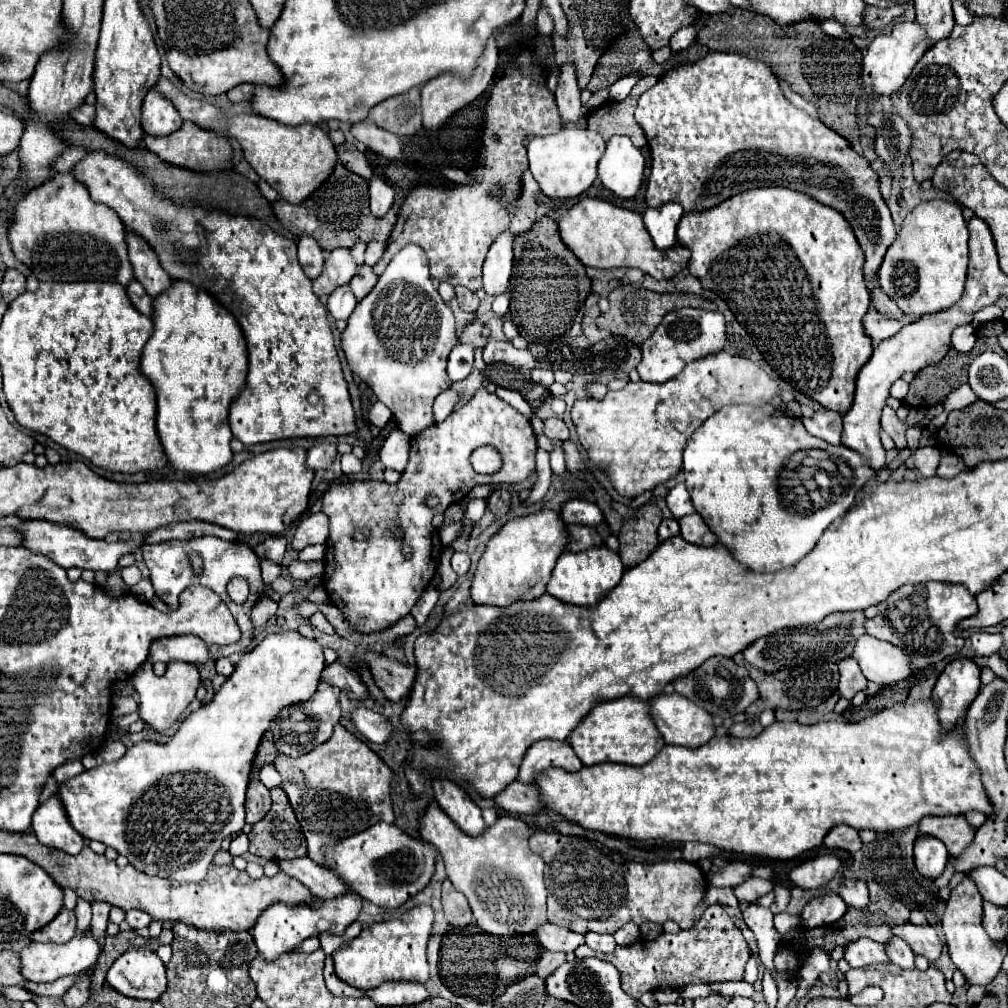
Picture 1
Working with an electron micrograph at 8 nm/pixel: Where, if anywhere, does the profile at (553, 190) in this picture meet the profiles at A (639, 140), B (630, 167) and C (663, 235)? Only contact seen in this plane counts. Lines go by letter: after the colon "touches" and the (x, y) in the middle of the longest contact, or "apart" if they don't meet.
A: touches (597, 132)
B: touches (599, 160)
C: apart

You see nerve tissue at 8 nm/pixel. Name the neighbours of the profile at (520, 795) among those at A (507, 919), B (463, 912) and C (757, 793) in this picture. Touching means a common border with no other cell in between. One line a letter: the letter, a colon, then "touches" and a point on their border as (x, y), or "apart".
A: touches (509, 814)
B: apart
C: touches (539, 793)

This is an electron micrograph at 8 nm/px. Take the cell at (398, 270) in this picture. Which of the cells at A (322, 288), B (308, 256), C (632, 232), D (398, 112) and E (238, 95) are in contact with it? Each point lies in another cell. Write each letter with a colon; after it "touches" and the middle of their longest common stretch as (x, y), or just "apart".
A: apart
B: apart
C: apart
D: apart
E: apart

